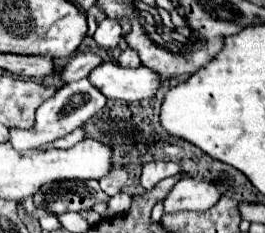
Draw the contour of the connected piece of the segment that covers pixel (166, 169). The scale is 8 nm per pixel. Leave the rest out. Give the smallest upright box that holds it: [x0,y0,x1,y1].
[140,161,182,189]

